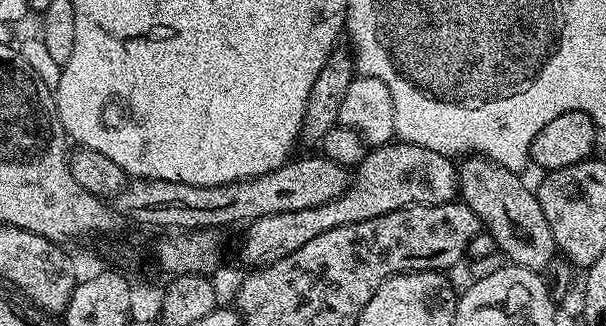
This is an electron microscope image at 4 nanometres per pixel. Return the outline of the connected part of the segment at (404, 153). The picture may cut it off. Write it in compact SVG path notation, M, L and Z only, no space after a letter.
M390 142L374 147L366 151L352 173L347 190L343 190L339 198L323 202L323 206L311 206L309 210L287 210L252 221L244 229L241 260L246 269L265 268L271 262L279 262L279 258L287 258L287 254L295 254L299 246L311 242L311 238L319 238L319 234L327 234L327 230L367 222L367 218L391 214L391 210L399 210L409 204L431 206L450 203L458 195L457 169L458 165L450 157L418 144Z

